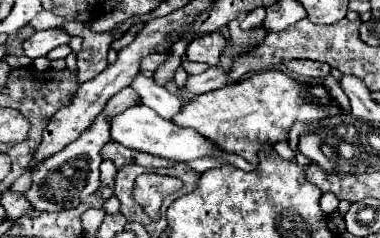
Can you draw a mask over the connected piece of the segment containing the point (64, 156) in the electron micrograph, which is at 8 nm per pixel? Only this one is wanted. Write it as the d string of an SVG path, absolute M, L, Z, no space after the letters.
M131 88L121 90L117 96L113 96L105 110L93 120L93 124L69 146L65 146L61 152L45 158L35 168L29 170L31 174L31 188L25 192L25 198L29 200L31 208L37 212L59 212L59 210L71 210L79 206L87 196L91 196L99 182L99 164L101 164L101 150L111 140L109 134L109 120L121 114L123 110L137 104L139 96Z

